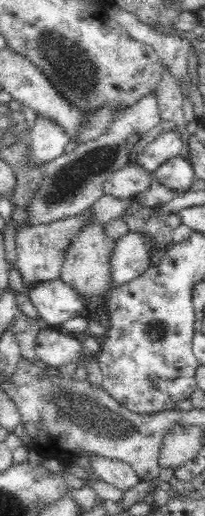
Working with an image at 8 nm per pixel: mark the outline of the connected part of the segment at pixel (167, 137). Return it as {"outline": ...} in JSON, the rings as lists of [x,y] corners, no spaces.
{"outline":[[[168,130],[159,133],[154,142],[139,156],[130,158],[129,164],[139,164],[150,174],[153,174],[165,160],[180,156],[183,150],[183,138],[178,131]]]}

